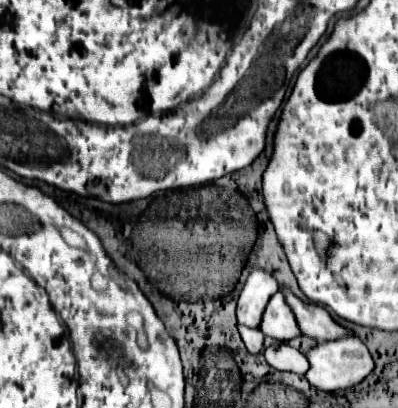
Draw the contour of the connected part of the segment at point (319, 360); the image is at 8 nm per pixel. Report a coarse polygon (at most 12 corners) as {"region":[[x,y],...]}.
{"region":[[354,335],[308,349],[304,377],[320,391],[354,387],[374,369]]}

